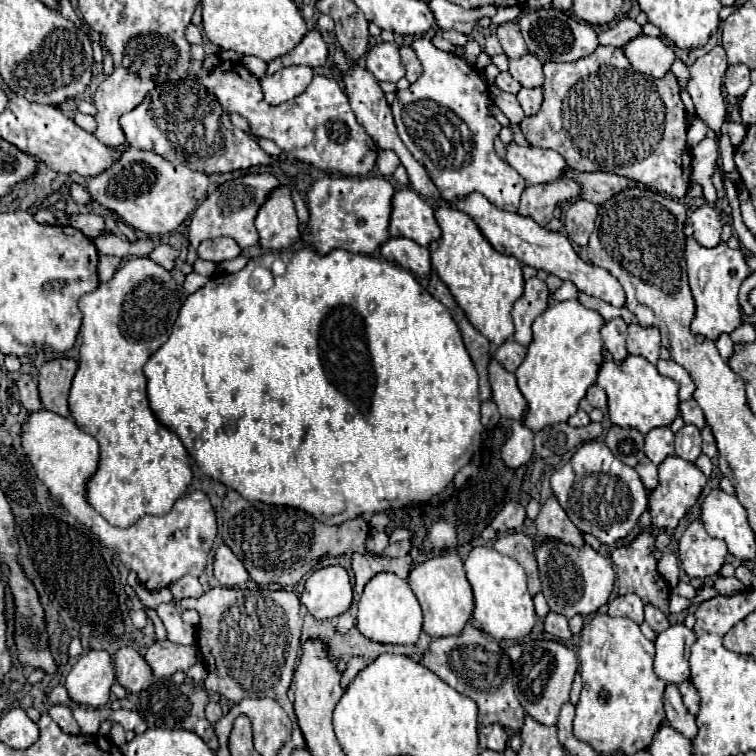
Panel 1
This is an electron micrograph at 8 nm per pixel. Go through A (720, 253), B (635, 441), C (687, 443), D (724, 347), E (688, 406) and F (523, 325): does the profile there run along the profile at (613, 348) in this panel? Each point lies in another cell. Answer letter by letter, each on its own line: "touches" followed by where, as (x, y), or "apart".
A: apart
B: apart
C: apart
D: apart
E: apart
F: apart

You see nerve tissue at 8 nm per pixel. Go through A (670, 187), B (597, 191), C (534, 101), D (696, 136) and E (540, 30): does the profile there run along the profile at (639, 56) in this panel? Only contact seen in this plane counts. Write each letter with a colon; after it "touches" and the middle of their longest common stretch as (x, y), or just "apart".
A: touches (640, 71)
B: apart
C: apart
D: apart
E: apart

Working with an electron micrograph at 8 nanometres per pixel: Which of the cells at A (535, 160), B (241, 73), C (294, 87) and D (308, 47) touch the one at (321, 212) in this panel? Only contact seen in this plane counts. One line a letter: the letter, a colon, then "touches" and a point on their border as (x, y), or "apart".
A: apart
B: touches (349, 175)
C: apart
D: apart

